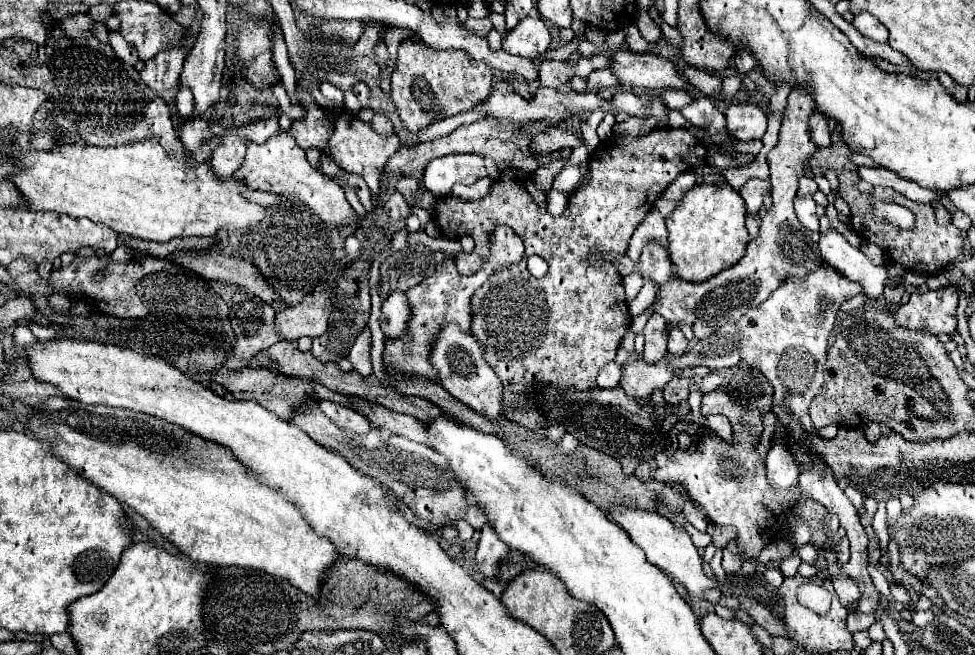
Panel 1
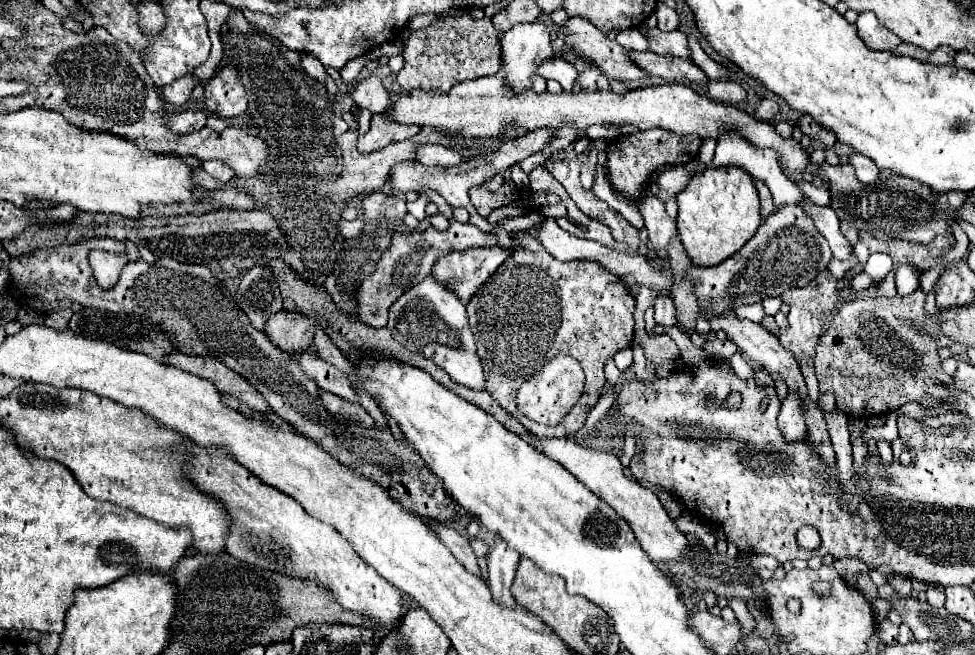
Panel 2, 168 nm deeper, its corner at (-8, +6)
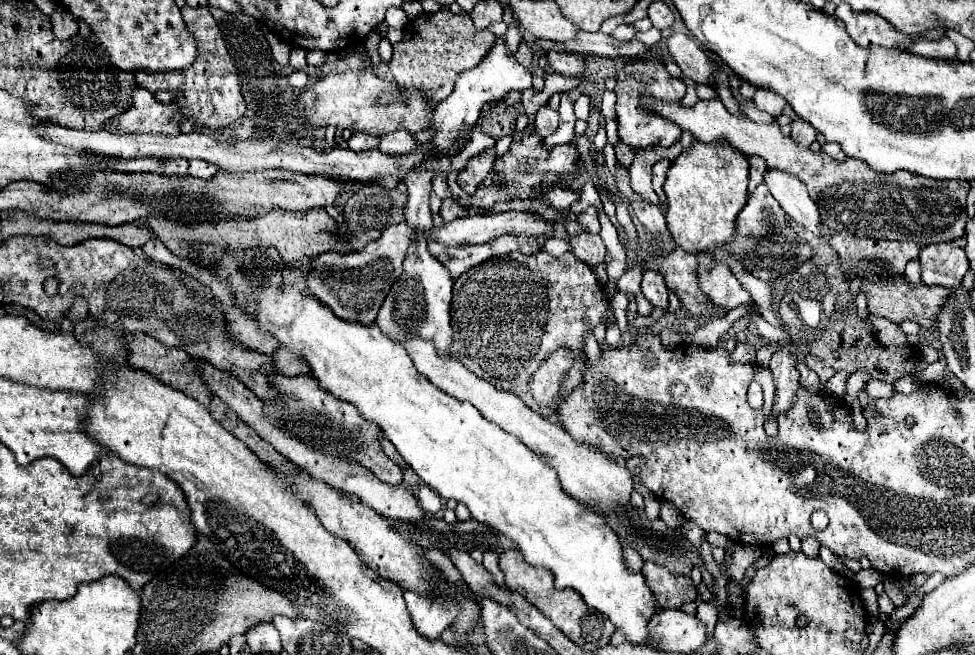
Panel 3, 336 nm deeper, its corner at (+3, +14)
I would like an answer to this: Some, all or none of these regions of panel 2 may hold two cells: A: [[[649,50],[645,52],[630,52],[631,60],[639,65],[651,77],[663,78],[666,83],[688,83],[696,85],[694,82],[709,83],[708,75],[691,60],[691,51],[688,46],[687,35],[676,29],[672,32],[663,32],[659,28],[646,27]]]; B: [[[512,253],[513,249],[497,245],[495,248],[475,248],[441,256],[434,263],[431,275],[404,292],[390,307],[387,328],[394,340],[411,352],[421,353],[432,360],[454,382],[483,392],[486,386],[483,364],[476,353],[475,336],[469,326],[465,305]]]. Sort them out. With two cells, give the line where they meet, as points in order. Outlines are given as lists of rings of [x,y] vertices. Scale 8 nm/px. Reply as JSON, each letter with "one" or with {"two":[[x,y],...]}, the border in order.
{"A":{"two":[[649,50],[655,53],[690,59]]},"B":{"two":[[431,275],[443,282],[465,304]]}}

